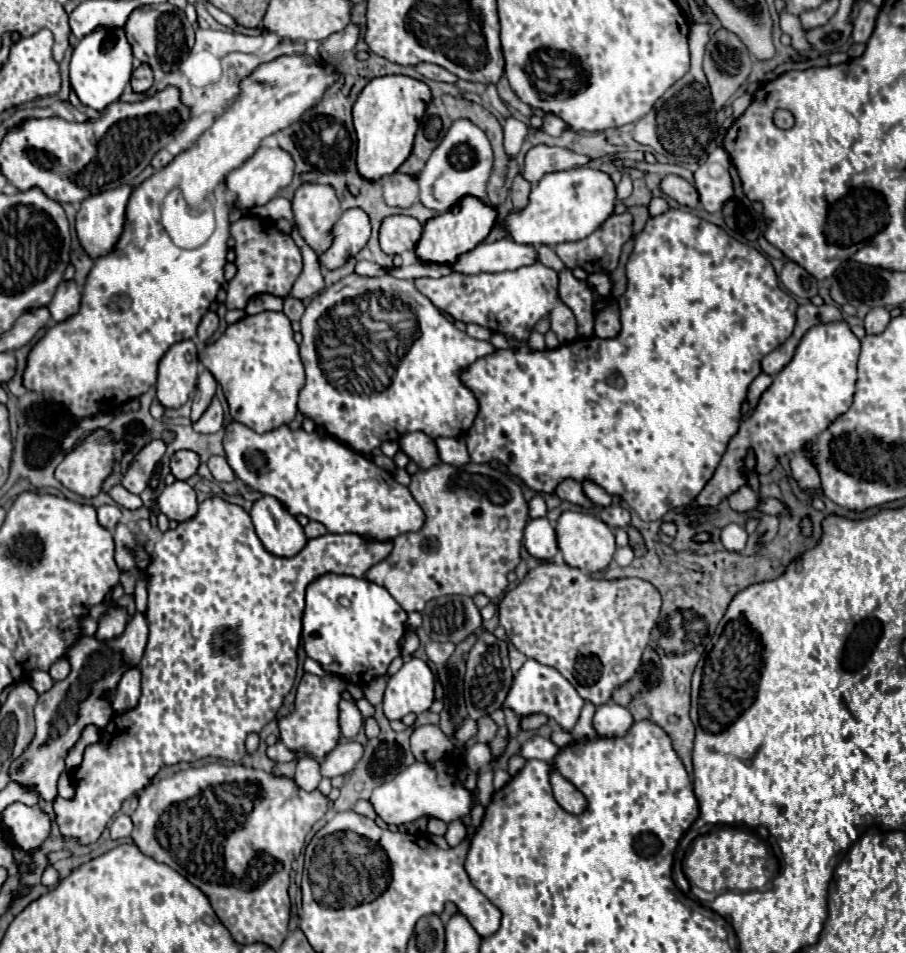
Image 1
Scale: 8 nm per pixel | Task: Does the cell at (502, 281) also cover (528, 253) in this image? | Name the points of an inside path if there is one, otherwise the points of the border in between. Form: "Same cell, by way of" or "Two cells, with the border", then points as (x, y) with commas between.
Two cells, with the border (450, 271), (466, 274), (467, 276), (480, 274), (481, 272), (506, 272), (517, 270), (521, 266), (534, 264), (538, 259)

